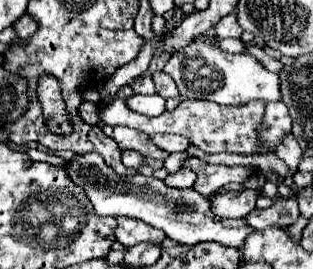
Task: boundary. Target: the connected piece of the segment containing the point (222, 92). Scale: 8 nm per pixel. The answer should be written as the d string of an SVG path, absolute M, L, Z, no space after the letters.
M197 39L185 49L181 49L177 55L171 55L163 71L173 77L179 93L187 99L207 99L231 107L245 105L247 101L271 103L281 99L277 73L269 73L255 57L247 53L241 55L225 53L219 47L211 45L207 39Z

